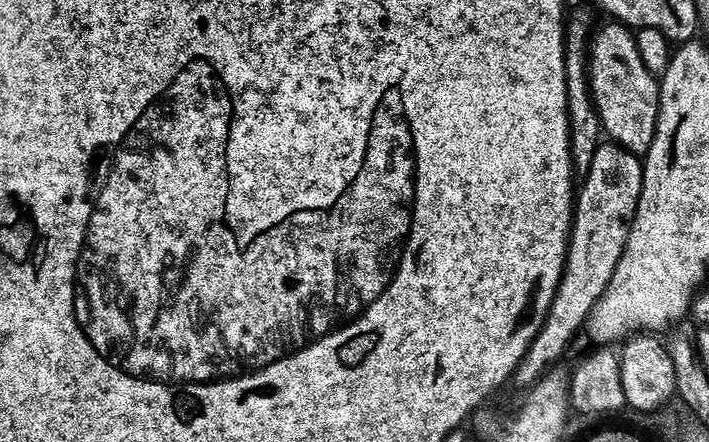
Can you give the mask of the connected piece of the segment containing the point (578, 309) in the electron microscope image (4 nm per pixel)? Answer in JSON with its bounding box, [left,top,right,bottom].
[514,143,644,389]

